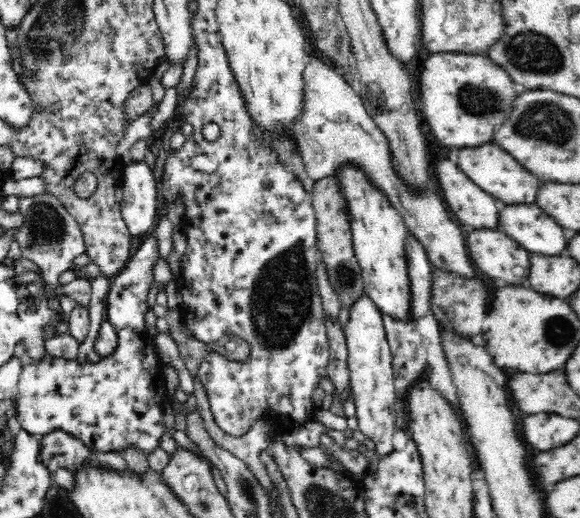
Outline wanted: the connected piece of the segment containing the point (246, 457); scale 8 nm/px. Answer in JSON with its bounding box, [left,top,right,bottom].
[194,379,274,494]

